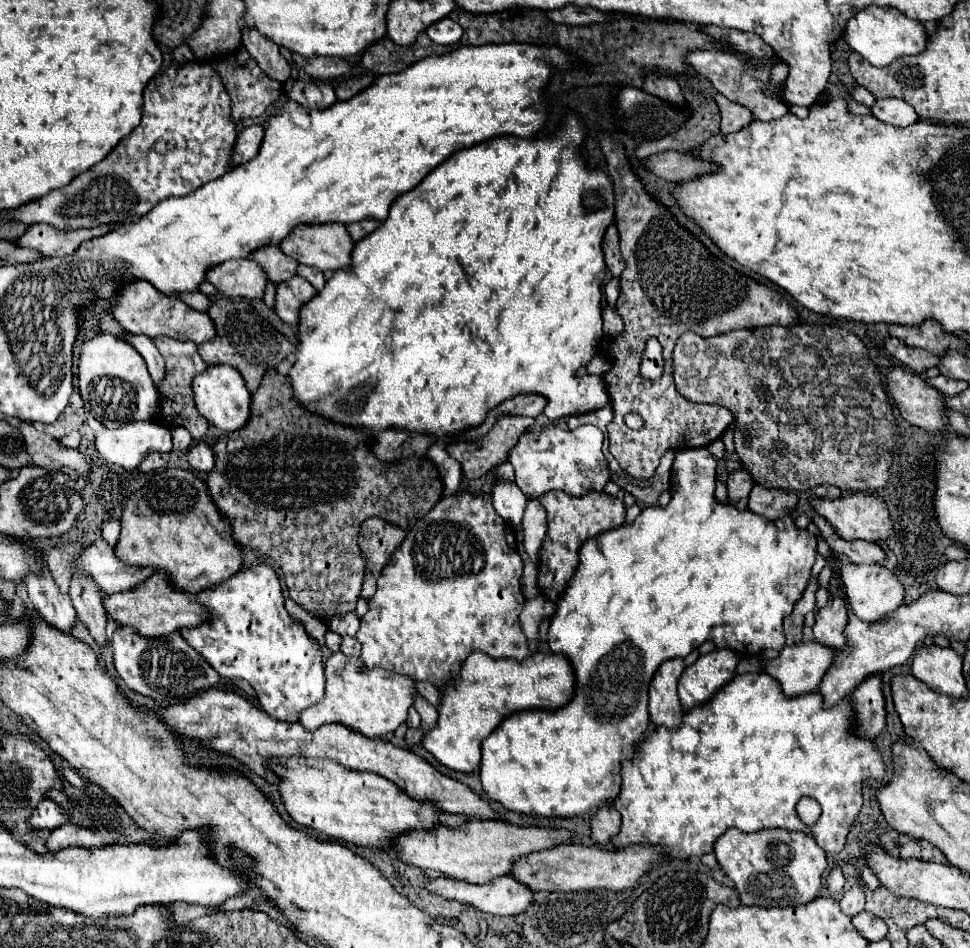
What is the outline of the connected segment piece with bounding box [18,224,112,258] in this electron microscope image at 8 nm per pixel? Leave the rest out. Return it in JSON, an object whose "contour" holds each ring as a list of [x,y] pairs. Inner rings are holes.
{"contour":[[[32,224],[26,234],[20,236],[18,246],[34,248],[42,252],[46,258],[52,256],[70,256],[74,254],[82,242],[108,234],[112,226],[96,226],[96,228],[80,228],[80,230],[58,230],[52,224]]]}

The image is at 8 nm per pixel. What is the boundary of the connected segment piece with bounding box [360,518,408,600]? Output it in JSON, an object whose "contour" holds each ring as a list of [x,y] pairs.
{"contour":[[[368,518],[362,524],[360,530],[360,548],[364,556],[368,558],[368,572],[364,576],[364,586],[362,586],[362,598],[372,598],[376,592],[376,580],[380,578],[382,568],[388,564],[392,558],[394,550],[398,544],[406,538],[406,530],[400,526],[388,524],[382,518]]]}

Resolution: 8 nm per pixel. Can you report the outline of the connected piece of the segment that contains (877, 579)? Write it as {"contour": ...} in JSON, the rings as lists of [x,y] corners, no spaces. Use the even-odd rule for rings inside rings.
{"contour":[[[844,562],[842,564],[842,584],[844,584],[846,596],[850,600],[854,614],[866,622],[882,620],[884,616],[888,616],[888,612],[894,612],[904,600],[904,586],[896,582],[896,576],[892,576],[892,570],[880,564]]]}

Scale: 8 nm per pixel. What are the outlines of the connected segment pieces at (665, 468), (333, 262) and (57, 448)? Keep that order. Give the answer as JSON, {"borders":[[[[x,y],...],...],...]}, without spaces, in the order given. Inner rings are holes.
{"borders":[[[[608,452],[608,456],[606,456],[606,460],[608,460],[608,468],[610,468],[610,480],[616,482],[616,484],[622,488],[622,492],[632,494],[638,502],[644,502],[644,504],[648,504],[648,506],[656,506],[656,504],[658,504],[658,496],[660,496],[664,490],[670,488],[674,452],[666,452],[666,454],[662,456],[660,466],[658,466],[654,478],[652,478],[652,480],[646,480],[646,482],[628,478],[628,474],[618,468],[618,462],[610,456],[610,452]]],[[[298,224],[278,246],[286,256],[298,260],[300,264],[314,266],[326,272],[326,270],[338,270],[338,268],[350,266],[350,254],[352,254],[354,242],[348,236],[348,230],[344,224]]],[[[18,422],[18,430],[24,436],[24,446],[36,466],[58,468],[68,472],[74,480],[88,478],[90,460],[78,448],[60,446],[50,434],[36,430],[30,422]]]]}

